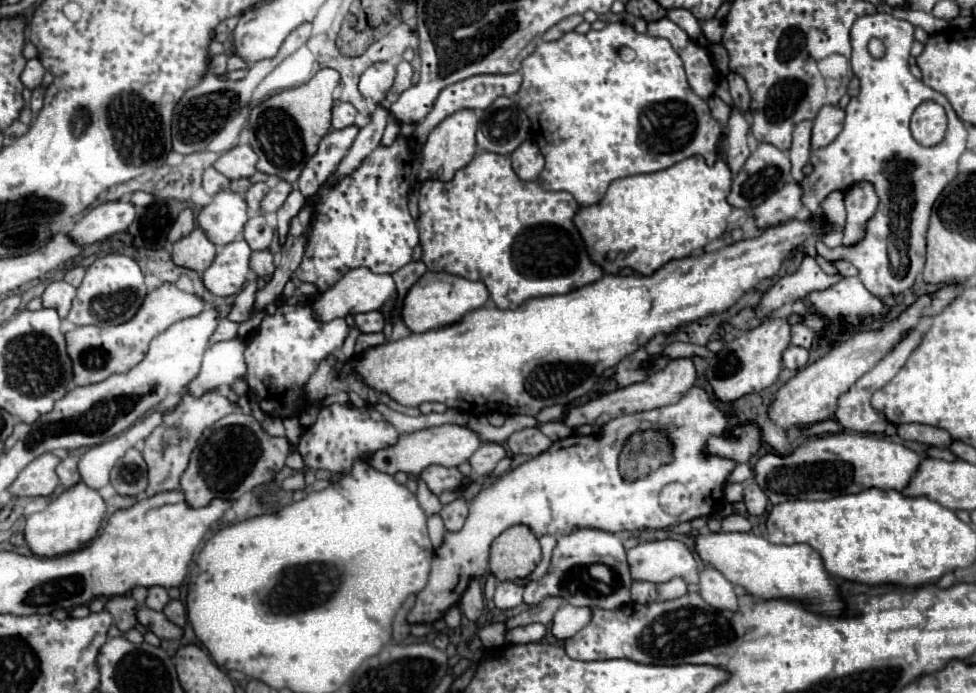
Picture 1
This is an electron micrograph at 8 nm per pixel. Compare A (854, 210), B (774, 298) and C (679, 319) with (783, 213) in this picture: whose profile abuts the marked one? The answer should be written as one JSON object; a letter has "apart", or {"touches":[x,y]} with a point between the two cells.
{"A":"apart","B":"apart","C":{"touches":[773,225]}}

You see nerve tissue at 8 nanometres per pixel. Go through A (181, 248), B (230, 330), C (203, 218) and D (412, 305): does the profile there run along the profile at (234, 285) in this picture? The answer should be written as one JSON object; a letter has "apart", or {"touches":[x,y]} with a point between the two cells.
{"A":{"touches":[211,262]},"B":"apart","C":{"touches":[229,242]},"D":"apart"}

